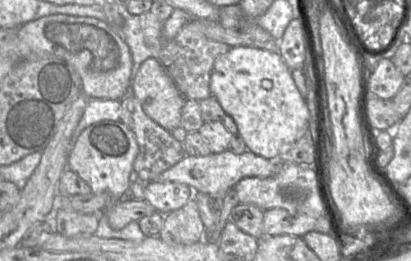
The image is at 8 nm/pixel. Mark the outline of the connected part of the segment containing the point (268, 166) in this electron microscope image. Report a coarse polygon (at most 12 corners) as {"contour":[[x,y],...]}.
{"contour":[[246,151],[186,155],[157,181],[225,196],[279,163]]}

